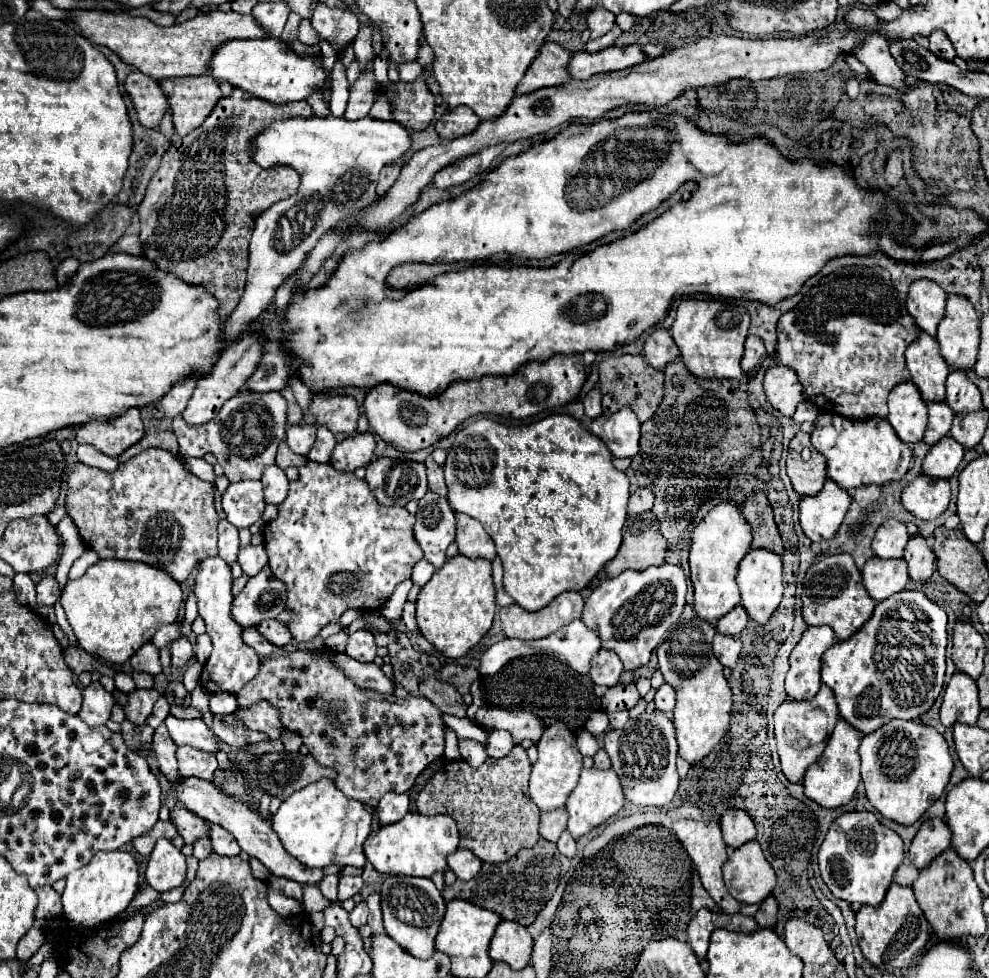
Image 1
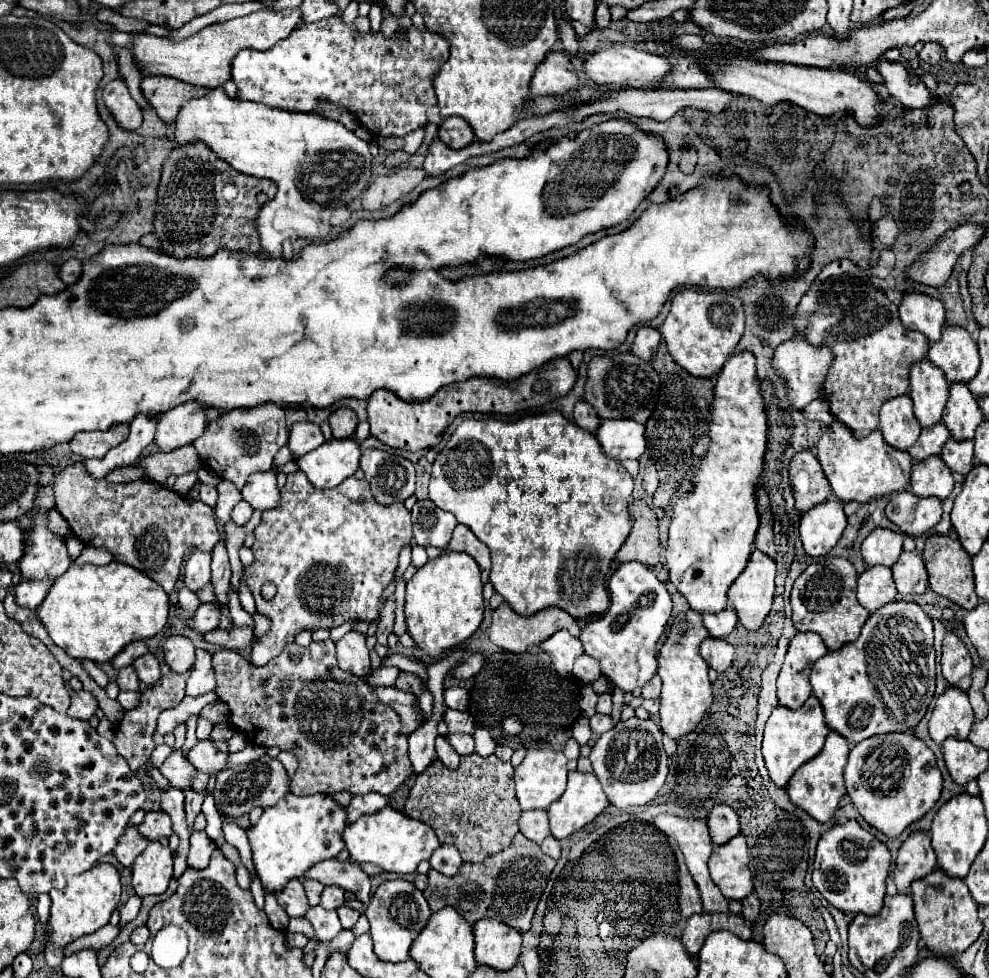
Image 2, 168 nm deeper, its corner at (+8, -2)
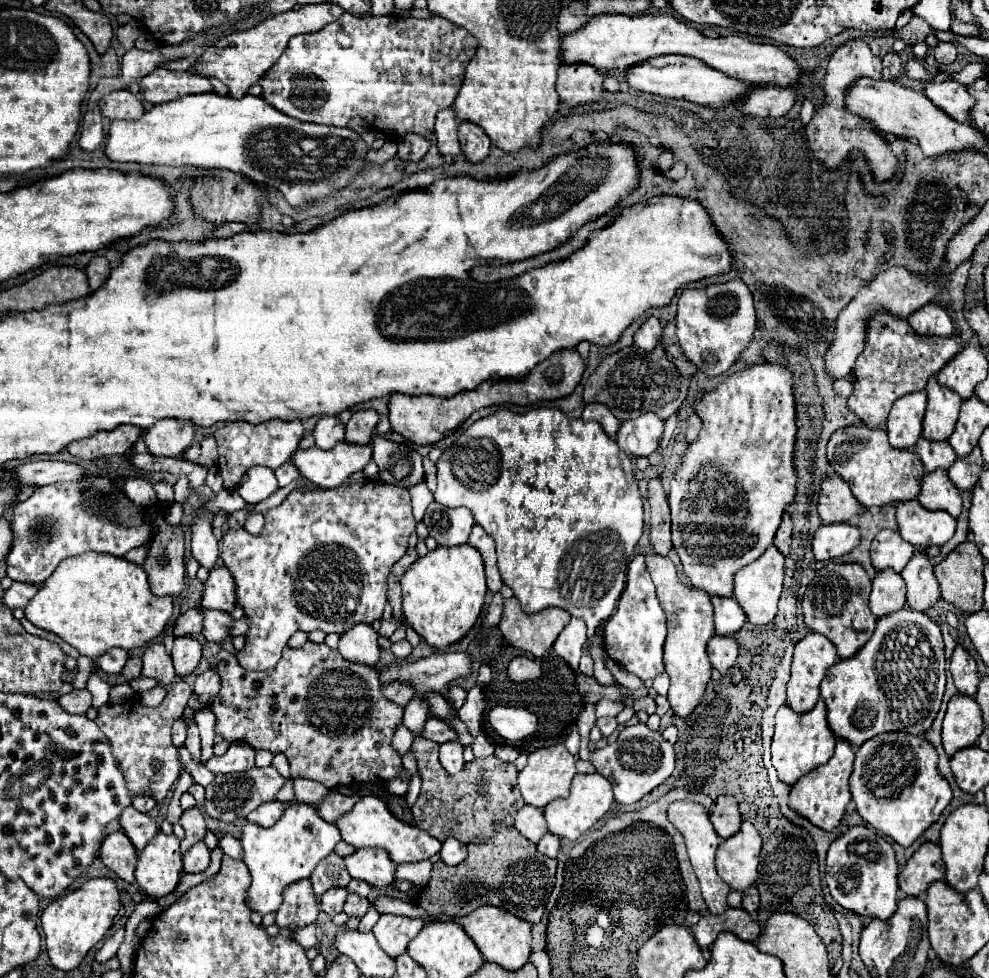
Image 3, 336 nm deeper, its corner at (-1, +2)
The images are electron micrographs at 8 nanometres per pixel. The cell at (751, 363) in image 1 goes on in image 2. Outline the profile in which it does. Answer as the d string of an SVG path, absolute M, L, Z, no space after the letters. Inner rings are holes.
M744 350L736 352L724 364L716 380L710 430L712 446L708 448L706 458L700 462L700 468L694 476L694 490L674 504L674 516L670 524L670 538L666 546L666 562L670 568L670 580L678 592L688 600L690 608L700 614L716 614L728 606L726 592L730 584L746 568L750 552L754 550L754 534L758 530L758 512L756 512L756 486L762 472L762 458L766 450L766 414L762 404L762 394L756 380L756 358Z

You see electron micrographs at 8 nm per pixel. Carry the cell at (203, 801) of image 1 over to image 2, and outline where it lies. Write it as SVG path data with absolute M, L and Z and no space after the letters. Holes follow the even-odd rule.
M336 858L324 860L320 864L314 864L304 874L304 878L318 880L324 886L330 886L332 882L336 882L336 886L340 886L348 892L354 892L362 904L368 904L368 900L370 900L370 878L352 860L346 860L346 862L340 862Z

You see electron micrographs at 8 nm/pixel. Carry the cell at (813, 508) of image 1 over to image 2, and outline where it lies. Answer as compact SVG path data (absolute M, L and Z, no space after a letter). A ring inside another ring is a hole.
M830 498L824 504L816 504L816 508L810 508L808 512L804 512L800 518L800 540L806 554L824 556L830 548L836 546L844 528L846 528L846 514L844 514L844 504L840 504L840 500Z

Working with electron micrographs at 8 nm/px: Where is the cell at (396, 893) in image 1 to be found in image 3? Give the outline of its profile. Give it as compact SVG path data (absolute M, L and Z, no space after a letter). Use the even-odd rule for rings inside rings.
M381 914L379 922L373 926L373 934L381 948L391 956L397 958L407 950L407 944L419 934L423 928L423 920L407 918L407 916L393 916Z

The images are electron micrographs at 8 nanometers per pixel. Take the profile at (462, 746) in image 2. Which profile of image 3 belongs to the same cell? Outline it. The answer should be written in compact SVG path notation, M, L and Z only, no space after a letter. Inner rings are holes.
M427 718L423 730L421 730L421 736L429 738L429 740L435 740L439 744L443 744L445 740L457 740L457 734L439 718Z

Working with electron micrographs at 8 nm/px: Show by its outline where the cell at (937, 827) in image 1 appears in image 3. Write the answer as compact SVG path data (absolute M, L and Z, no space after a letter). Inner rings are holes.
M933 842L921 844L921 848L909 858L909 862L899 872L899 888L905 896L919 898L927 888L945 878L945 866L941 860L941 850Z

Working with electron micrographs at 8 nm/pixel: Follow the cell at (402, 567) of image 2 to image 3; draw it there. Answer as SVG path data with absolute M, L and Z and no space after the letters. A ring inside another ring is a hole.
M423 482L411 486L409 494L411 494L411 502L413 502L413 515L418 523L423 520L423 514L427 510L427 506L433 502L433 494Z

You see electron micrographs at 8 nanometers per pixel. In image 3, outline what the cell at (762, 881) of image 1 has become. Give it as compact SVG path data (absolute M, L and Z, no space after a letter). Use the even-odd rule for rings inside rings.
M743 822L739 832L723 840L715 854L717 874L733 888L747 890L757 878L761 836L751 822Z

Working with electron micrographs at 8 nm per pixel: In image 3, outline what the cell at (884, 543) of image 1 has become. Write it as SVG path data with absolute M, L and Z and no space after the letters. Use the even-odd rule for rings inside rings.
M881 530L871 544L871 564L875 570L893 568L895 572L901 572L913 554L915 546L907 544L899 532L893 530Z

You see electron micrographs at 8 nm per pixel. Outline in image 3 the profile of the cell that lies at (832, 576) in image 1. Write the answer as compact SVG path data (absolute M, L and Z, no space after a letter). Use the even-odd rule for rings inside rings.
M827 562L807 586L803 596L803 618L805 624L823 636L827 636L837 652L839 658L851 658L859 652L865 642L871 638L875 630L877 618L871 614L867 602L871 592L871 580L867 572L857 564L835 564Z

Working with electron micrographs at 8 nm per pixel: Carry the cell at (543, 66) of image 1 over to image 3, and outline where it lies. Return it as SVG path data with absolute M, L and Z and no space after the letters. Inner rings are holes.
M561 64L557 78L557 94L559 98L571 106L587 106L603 100L603 78L595 72L595 68L585 64Z

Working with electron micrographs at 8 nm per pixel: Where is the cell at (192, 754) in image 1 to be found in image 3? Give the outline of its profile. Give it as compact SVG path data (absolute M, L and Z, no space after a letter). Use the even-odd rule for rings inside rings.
M179 680L169 688L165 700L157 708L147 708L139 700L128 700L117 706L105 704L97 710L95 722L107 736L113 748L113 756L117 758L119 768L125 776L125 782L135 796L153 796L155 802L161 804L165 800L167 790L179 778L179 750L171 742L171 726L183 714L189 696L191 686Z

